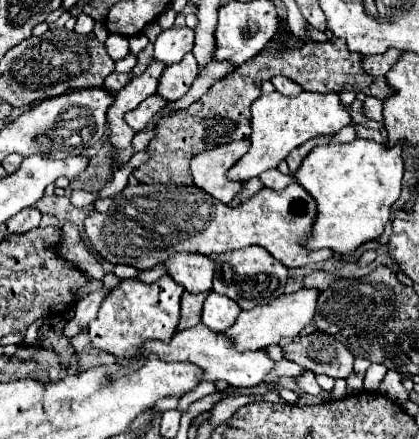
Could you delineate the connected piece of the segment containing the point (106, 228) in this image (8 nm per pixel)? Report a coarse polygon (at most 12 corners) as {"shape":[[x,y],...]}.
{"shape":[[297,183],[227,207],[199,187],[127,187],[85,219],[93,251],[139,271],[173,253],[265,247],[285,267],[315,199]]}

